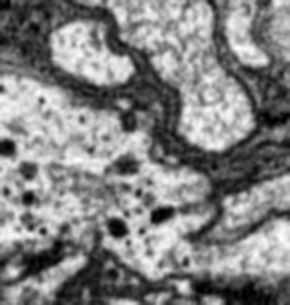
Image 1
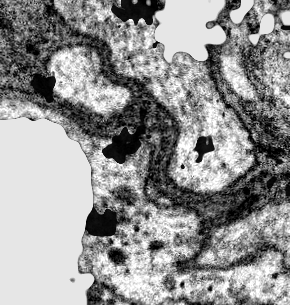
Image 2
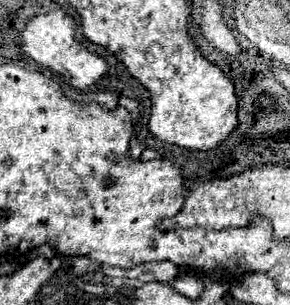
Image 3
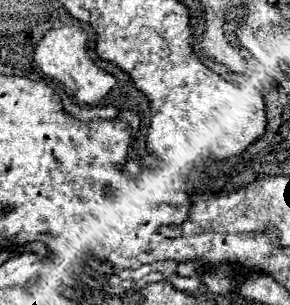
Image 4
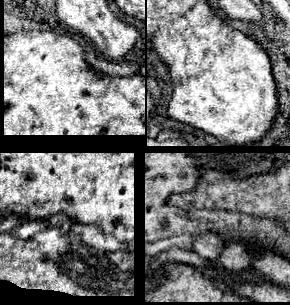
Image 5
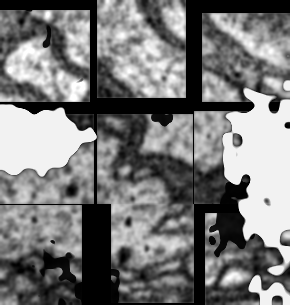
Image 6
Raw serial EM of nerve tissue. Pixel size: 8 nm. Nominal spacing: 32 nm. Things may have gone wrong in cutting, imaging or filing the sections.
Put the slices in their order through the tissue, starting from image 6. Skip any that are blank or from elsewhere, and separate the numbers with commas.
6, 5, 4, 3, 2, 1

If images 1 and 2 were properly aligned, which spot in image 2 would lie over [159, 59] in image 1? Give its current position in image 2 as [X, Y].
[161, 84]

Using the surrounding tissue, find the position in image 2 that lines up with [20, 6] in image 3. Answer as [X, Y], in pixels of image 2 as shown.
[42, 38]

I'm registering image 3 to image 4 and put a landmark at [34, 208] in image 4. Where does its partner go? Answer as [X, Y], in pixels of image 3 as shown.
[31, 211]

